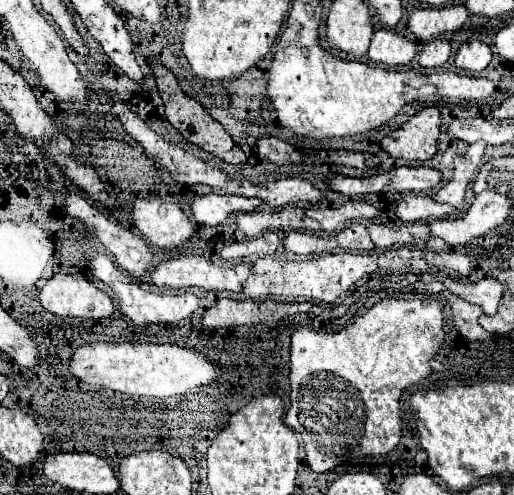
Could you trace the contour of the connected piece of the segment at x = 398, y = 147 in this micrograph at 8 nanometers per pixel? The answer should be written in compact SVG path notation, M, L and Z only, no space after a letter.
M438 107L422 109L398 131L392 131L382 141L382 149L388 151L392 157L402 157L410 161L432 159L438 151L438 139L442 133L440 121L442 115Z

